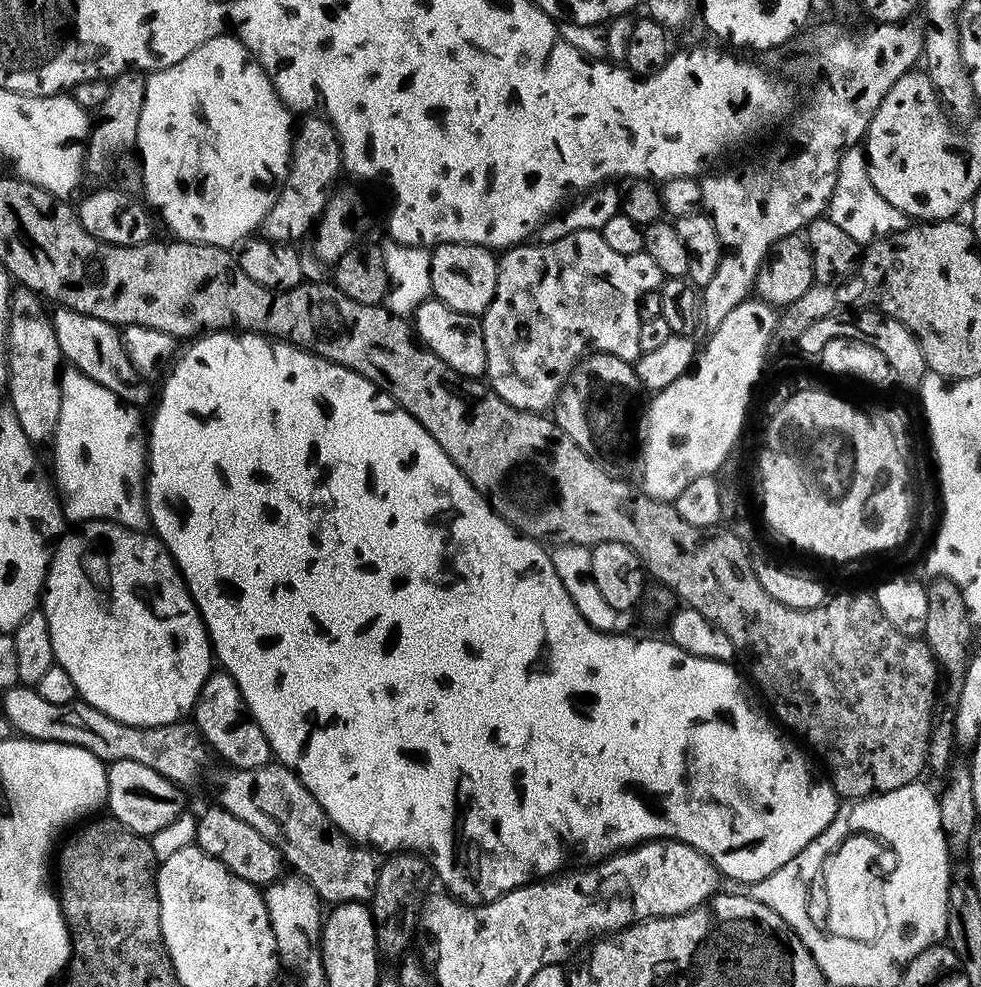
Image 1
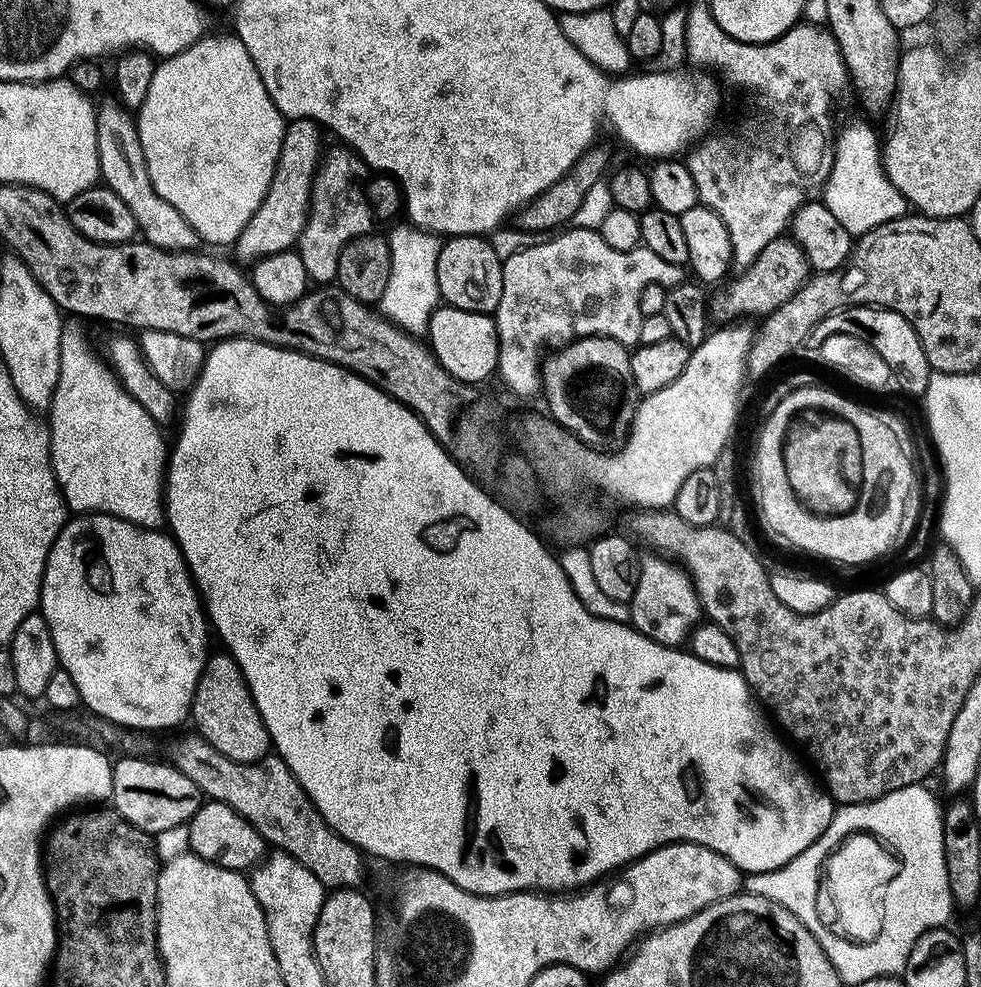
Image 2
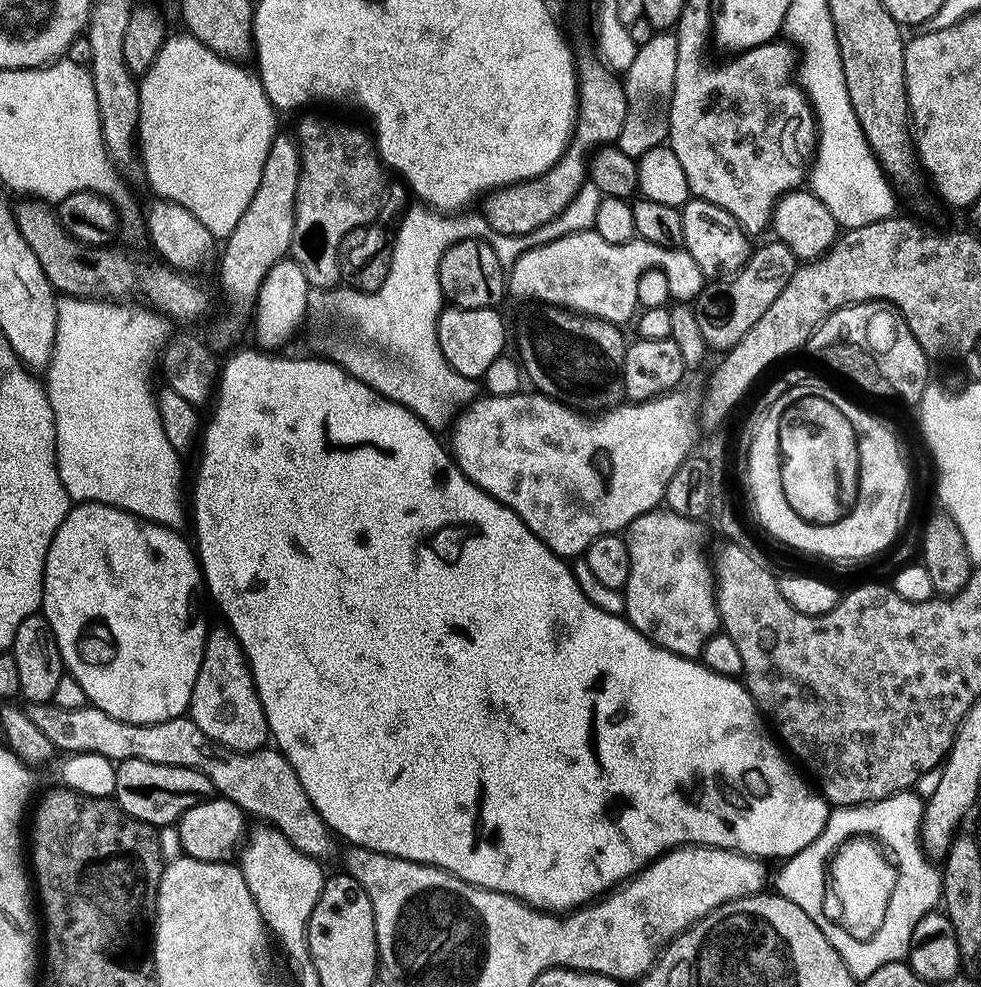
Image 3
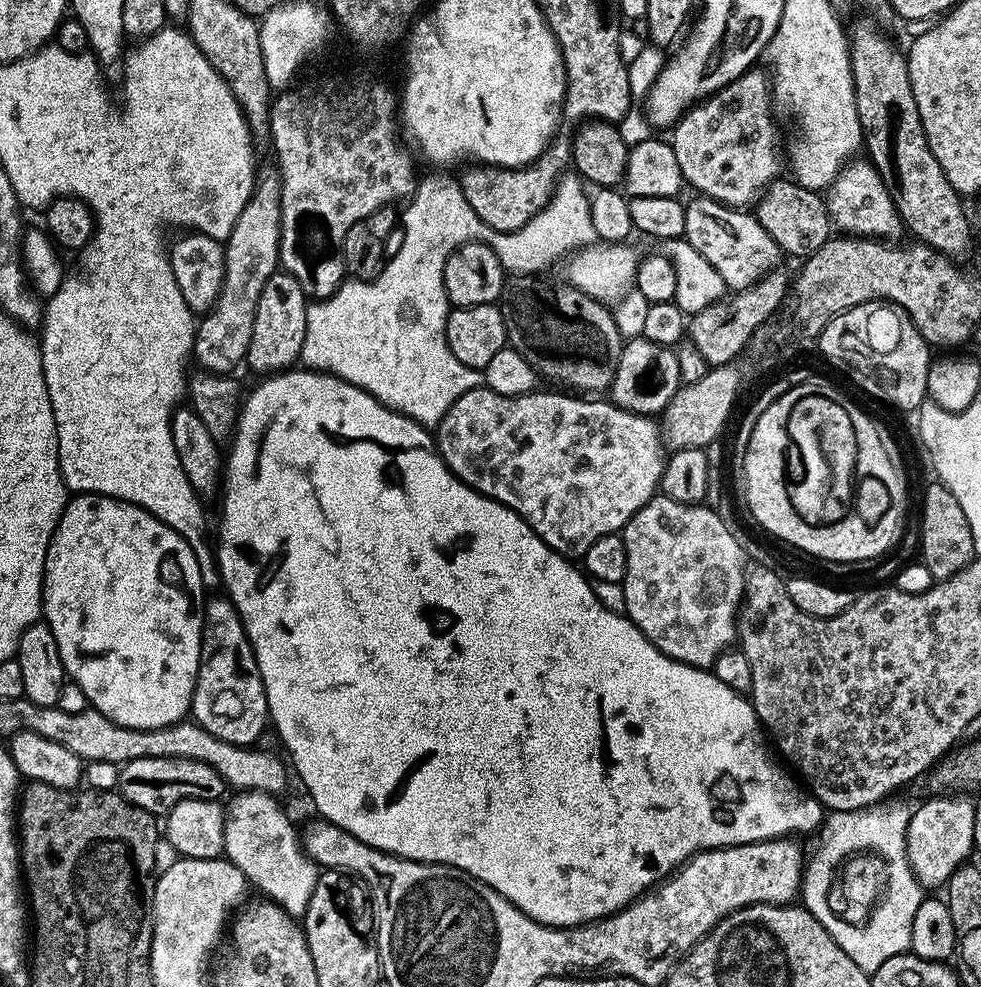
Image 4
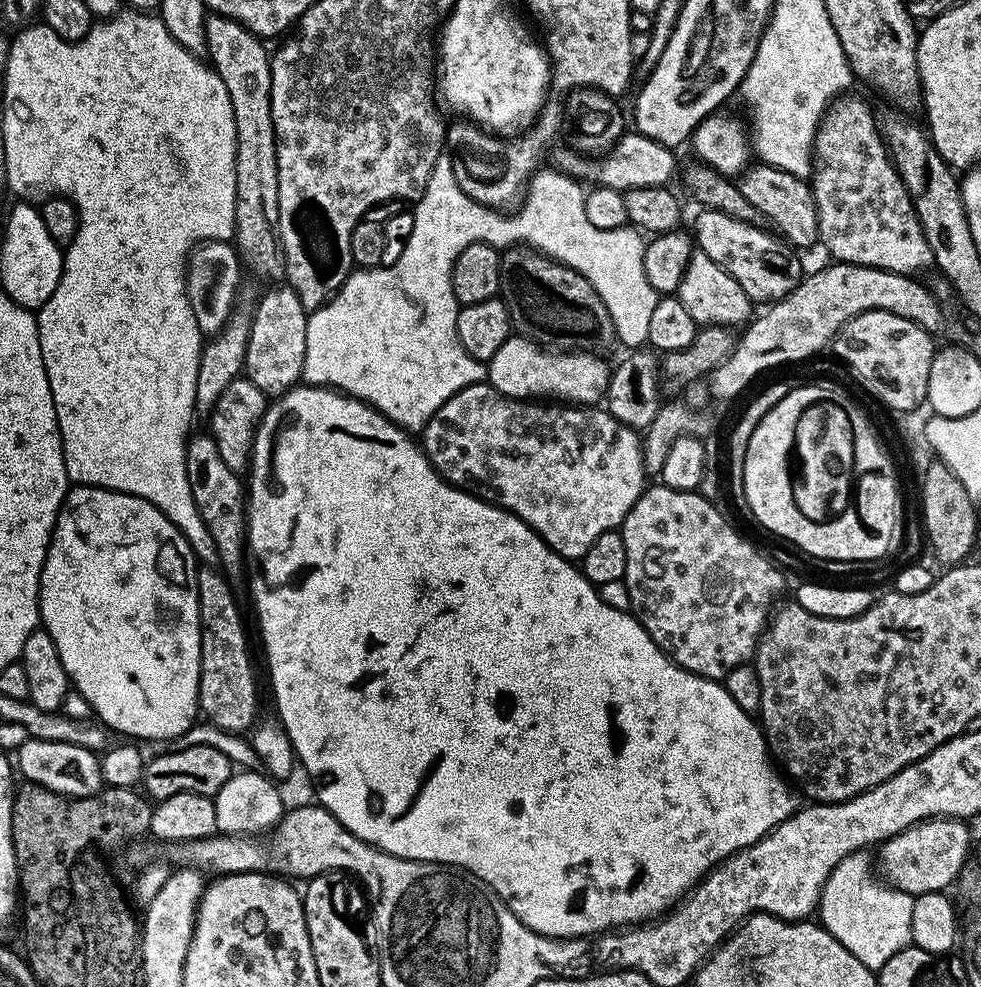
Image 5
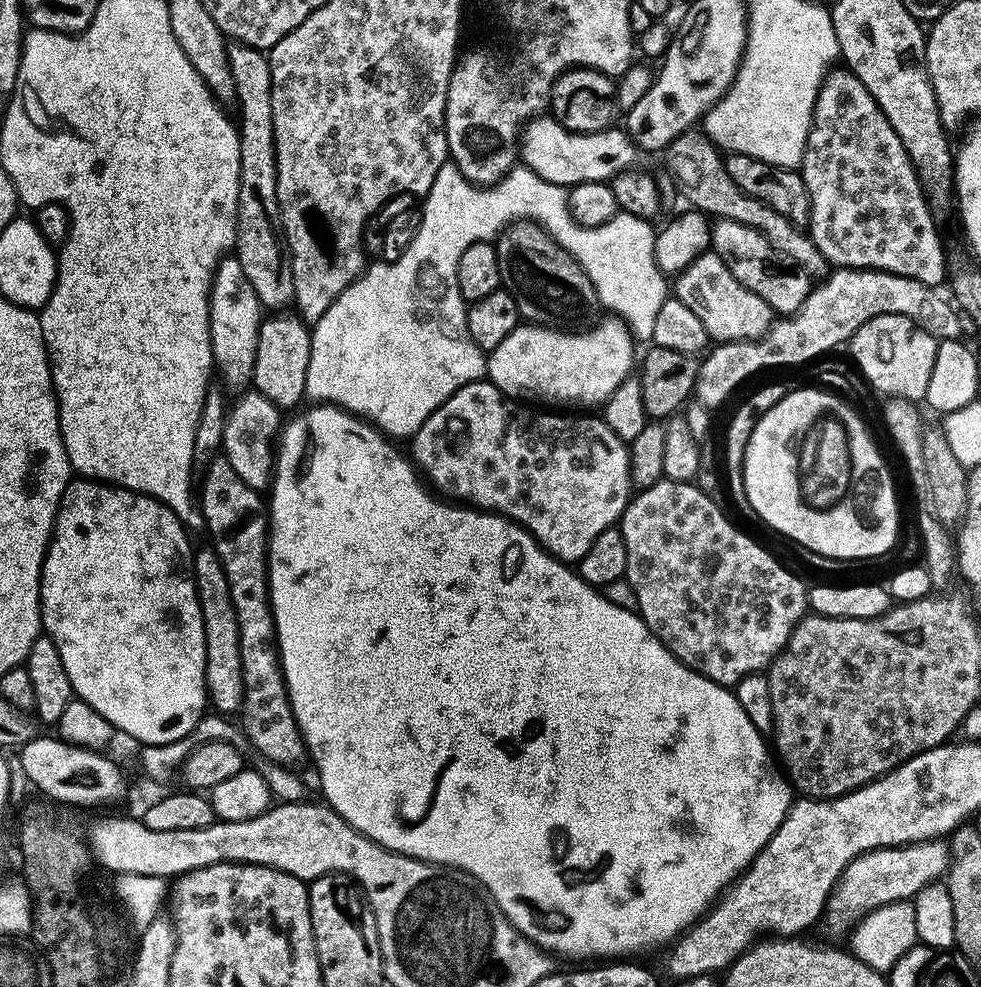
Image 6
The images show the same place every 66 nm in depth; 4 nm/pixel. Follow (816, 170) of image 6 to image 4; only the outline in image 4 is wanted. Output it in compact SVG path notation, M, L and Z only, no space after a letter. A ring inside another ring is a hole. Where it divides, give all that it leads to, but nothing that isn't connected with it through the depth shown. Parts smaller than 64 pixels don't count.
M856 158L844 165L826 189L828 217L833 229L852 237L875 237L877 241L892 242L902 232L900 211L880 176L879 170L867 159Z

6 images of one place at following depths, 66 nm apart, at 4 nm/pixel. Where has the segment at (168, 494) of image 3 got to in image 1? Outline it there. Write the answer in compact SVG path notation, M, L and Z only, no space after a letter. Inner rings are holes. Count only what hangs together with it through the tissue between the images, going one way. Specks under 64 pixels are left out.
M71 366L61 371L60 397L62 406L58 410L58 426L50 448L53 448L52 454L56 458L54 484L62 497L65 521L79 526L89 520L109 520L136 532L145 531L150 524L146 495L148 450L142 420L140 424L136 417L137 409L110 394L106 386L98 386L94 378L86 378L86 374Z

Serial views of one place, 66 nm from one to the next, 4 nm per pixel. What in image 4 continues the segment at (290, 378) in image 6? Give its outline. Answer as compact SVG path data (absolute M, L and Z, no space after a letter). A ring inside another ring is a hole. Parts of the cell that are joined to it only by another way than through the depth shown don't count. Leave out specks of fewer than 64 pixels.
M277 270L262 288L254 314L253 337L250 338L247 366L259 374L275 374L291 369L300 360L302 342L306 338L306 314L309 301L302 286L289 272Z

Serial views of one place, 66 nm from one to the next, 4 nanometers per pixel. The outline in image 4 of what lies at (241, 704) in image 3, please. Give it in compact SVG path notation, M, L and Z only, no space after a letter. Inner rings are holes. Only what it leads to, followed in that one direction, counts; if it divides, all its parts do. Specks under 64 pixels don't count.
M216 595L220 596L204 601L200 661L190 716L195 723L214 734L214 738L222 738L222 742L247 748L259 741L256 739L263 734L264 727L267 729L270 724L266 690L252 643L238 610L227 595Z

